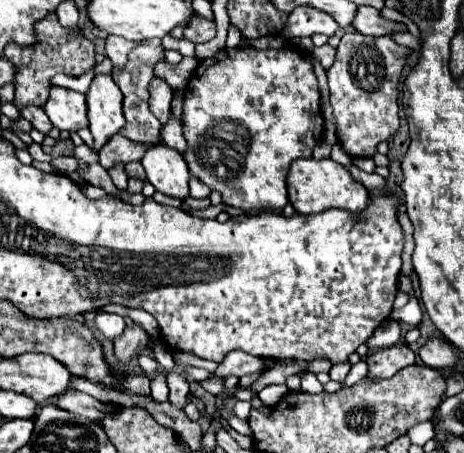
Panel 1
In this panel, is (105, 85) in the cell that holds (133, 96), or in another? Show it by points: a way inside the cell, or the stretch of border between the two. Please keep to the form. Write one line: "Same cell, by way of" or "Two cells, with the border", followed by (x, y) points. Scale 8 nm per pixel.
Two cells, with the border (112, 74), (114, 81), (116, 81), (124, 96), (123, 112), (125, 125), (120, 132)

